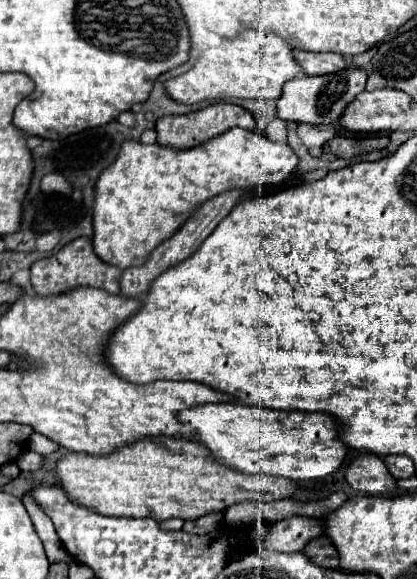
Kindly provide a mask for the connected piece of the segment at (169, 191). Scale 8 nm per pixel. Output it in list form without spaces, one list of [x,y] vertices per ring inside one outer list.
[[[232,128],[190,150],[124,142],[120,158],[100,174],[96,184],[94,252],[102,262],[122,270],[142,266],[150,252],[172,238],[174,230],[192,216],[190,212],[206,200],[226,190],[280,184],[296,164],[298,156],[288,144],[272,142],[244,128]]]

